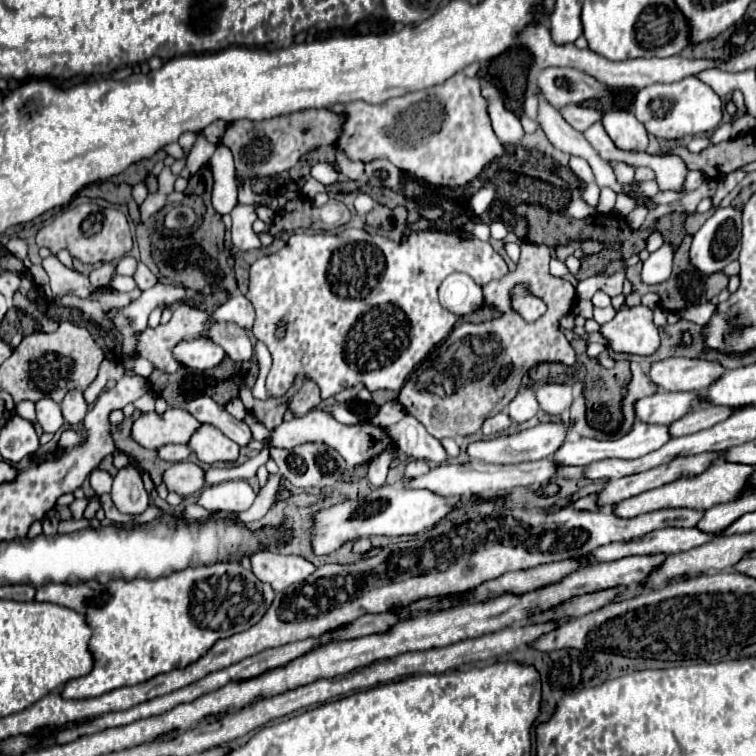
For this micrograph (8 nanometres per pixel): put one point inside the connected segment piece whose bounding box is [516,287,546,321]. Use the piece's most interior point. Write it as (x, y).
(532, 308)

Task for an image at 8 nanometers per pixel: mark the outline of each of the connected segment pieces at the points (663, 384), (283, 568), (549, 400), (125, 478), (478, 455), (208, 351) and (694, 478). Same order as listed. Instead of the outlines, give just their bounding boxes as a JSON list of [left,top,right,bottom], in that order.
[[646,359,724,391],[250,549,316,591],[536,383,572,415],[112,465,150,515],[468,421,570,465],[174,339,224,369],[614,461,754,519]]

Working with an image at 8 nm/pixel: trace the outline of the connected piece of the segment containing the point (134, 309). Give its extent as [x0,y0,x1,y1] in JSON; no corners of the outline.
[106,283,186,371]

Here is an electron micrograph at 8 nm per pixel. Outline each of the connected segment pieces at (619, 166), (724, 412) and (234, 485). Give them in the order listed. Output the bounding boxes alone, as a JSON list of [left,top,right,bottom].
[[614,163,634,183],[670,407,734,437],[198,481,256,513]]

